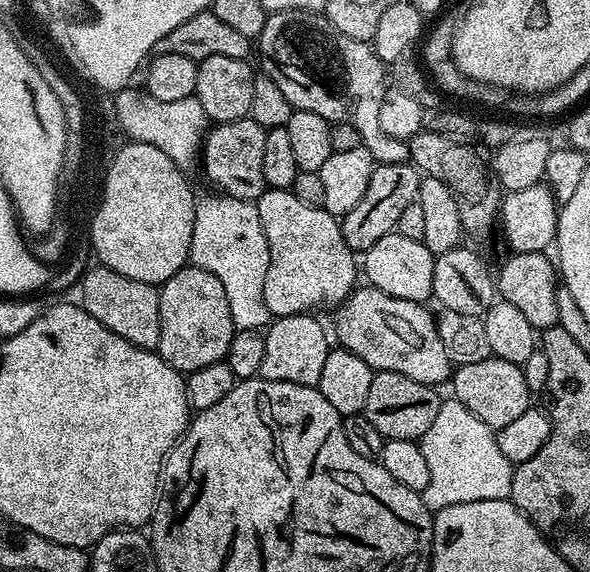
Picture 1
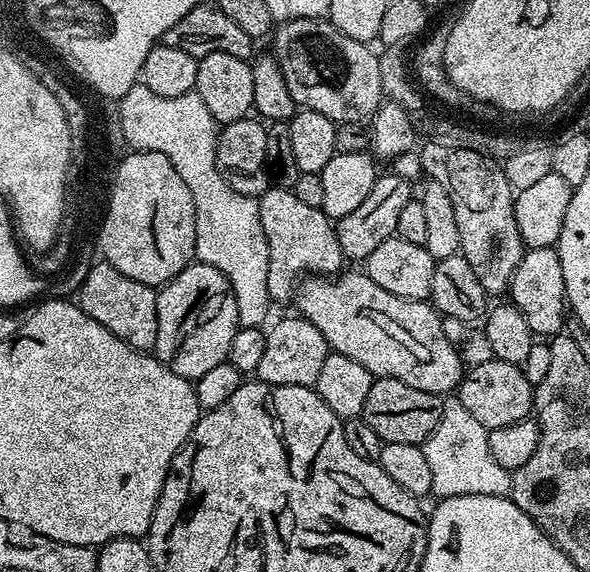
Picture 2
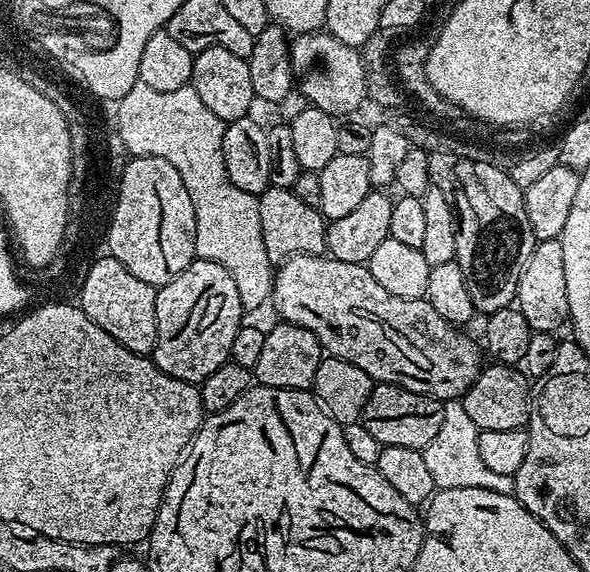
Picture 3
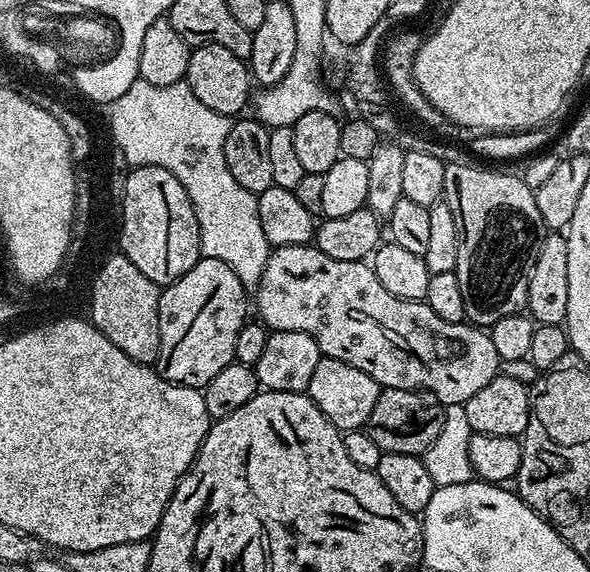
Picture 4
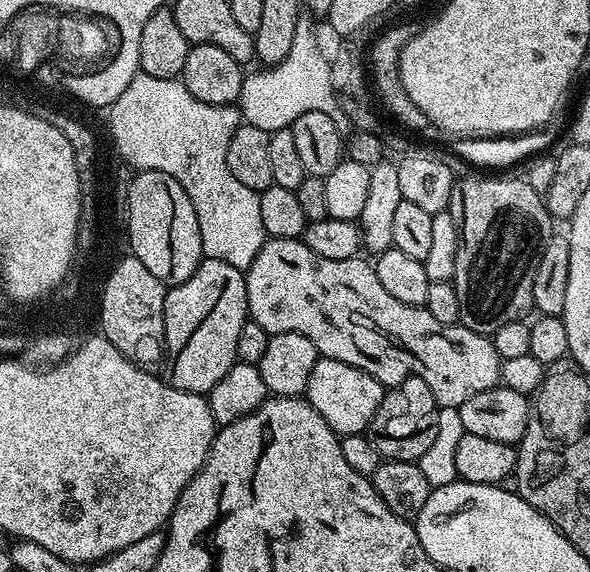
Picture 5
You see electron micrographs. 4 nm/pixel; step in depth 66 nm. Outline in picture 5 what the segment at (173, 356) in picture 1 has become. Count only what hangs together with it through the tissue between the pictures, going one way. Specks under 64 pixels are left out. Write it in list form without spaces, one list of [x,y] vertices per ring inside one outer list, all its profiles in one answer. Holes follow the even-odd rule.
[[[221,260],[200,261],[200,264],[186,278],[186,282],[171,285],[164,294],[164,351],[168,373],[166,379],[172,387],[183,392],[206,394],[237,363],[238,334],[250,318],[248,315],[248,295],[246,294],[245,273]]]

